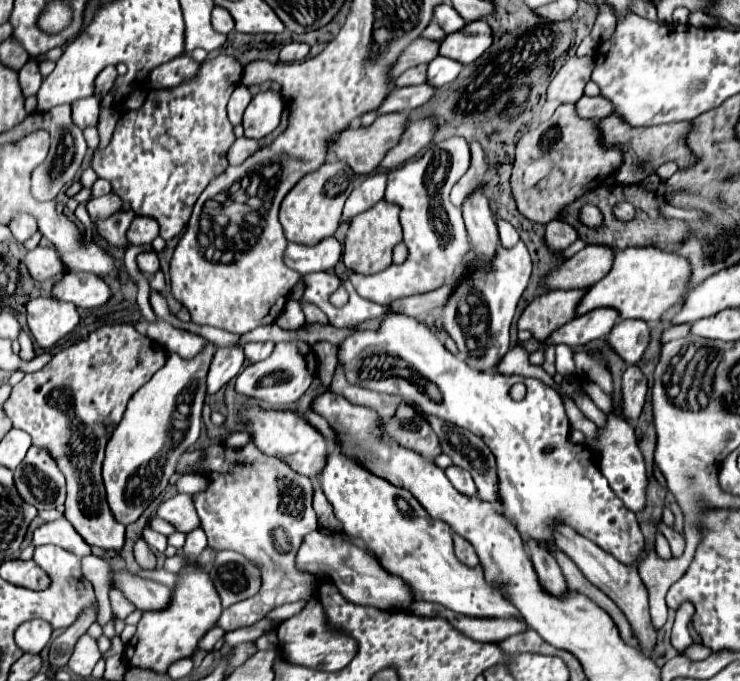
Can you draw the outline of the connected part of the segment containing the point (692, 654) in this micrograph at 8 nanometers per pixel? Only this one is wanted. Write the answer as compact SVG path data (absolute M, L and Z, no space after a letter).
M694 644L694 646L690 646L686 652L684 652L684 656L688 656L690 660L704 660L712 653L712 650L706 646L702 646L702 644Z

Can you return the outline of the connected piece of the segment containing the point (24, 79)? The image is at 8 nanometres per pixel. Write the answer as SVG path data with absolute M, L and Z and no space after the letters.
M28 60L20 70L20 86L24 90L24 96L36 94L40 84L42 84L42 76L38 72L38 64L34 60Z

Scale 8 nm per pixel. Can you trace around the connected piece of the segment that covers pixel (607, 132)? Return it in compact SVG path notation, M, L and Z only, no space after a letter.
M608 116L598 120L598 132L604 146L616 146L624 158L614 174L614 180L618 184L638 184L642 182L650 172L656 172L656 168L664 162L676 162L680 168L692 164L694 156L684 144L684 134L688 132L688 122L676 122L676 124L660 124L660 126L646 126L646 128L632 128L618 116Z

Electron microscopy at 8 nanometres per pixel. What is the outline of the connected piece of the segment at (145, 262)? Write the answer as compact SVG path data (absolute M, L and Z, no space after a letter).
M142 252L142 254L138 254L136 262L138 262L140 272L142 272L142 274L148 274L148 276L152 276L152 274L160 268L156 252Z

